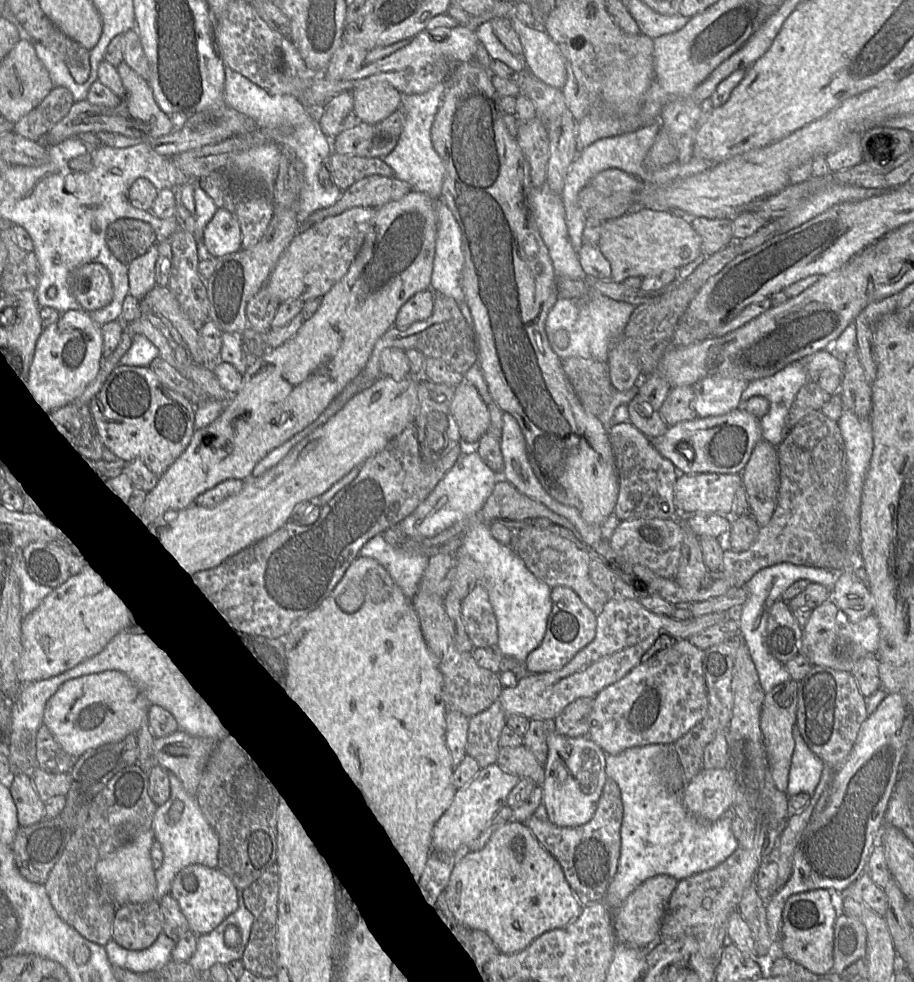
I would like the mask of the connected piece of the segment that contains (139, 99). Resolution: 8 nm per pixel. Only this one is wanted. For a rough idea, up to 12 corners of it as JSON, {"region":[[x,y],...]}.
{"region":[[125,61],[118,106],[74,102],[42,137],[49,147],[84,132],[151,141],[173,132],[148,81]]}

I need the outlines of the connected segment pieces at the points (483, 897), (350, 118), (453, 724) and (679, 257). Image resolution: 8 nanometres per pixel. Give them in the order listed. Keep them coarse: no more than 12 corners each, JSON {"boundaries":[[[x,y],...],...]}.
{"boundaries":[[[524,823],[455,863],[459,923],[504,954],[583,908]],[[344,91],[320,110],[322,132],[334,139],[361,122],[352,92]],[[446,712],[446,744],[453,770],[466,753],[470,717]],[[642,208],[604,223],[614,282],[701,254],[691,223]]]}

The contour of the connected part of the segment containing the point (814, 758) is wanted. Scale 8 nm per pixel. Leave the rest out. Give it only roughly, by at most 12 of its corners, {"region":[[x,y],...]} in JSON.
{"region":[[796,723],[786,793],[812,797],[824,762],[807,746]]}

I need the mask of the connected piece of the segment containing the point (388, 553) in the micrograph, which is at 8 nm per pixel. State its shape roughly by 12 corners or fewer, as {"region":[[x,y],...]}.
{"region":[[382,534],[359,554],[378,561],[412,601],[421,586],[424,558],[391,545]]}

